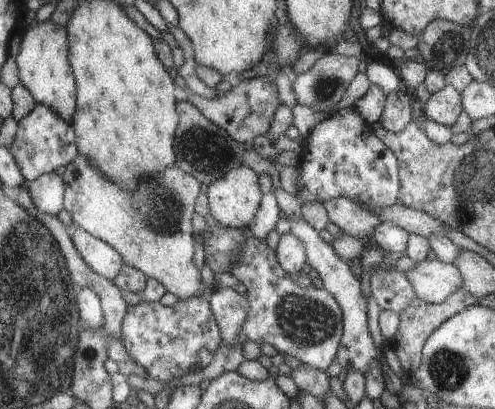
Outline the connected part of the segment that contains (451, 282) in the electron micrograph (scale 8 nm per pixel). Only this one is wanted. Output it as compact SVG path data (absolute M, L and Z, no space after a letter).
M425 260L403 272L418 300L427 303L443 302L453 290L462 286L459 270L453 264Z

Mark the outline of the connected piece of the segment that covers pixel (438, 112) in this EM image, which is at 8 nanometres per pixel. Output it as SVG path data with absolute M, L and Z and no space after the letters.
M444 85L440 90L431 93L422 110L431 122L449 127L462 114L460 92L453 86Z

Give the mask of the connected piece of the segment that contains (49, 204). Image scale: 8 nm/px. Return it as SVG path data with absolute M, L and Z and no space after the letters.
M57 172L47 173L37 181L29 182L27 188L41 212L57 216L64 209L67 186L63 176L59 176Z

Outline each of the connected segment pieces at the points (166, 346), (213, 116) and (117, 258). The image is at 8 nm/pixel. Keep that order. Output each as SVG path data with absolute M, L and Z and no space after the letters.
M203 297L178 299L173 306L162 306L158 301L133 304L129 306L121 332L131 361L159 382L179 378L195 366L205 367L222 342L209 302Z
M258 77L249 80L233 82L231 90L218 94L218 97L206 99L191 91L187 91L187 101L199 110L209 122L223 128L227 135L236 142L250 144L253 138L265 135L280 104L277 98L277 88L271 77Z
M80 227L73 232L72 238L84 262L87 262L95 273L111 281L119 276L121 268L126 263L123 256L111 244L95 238Z

